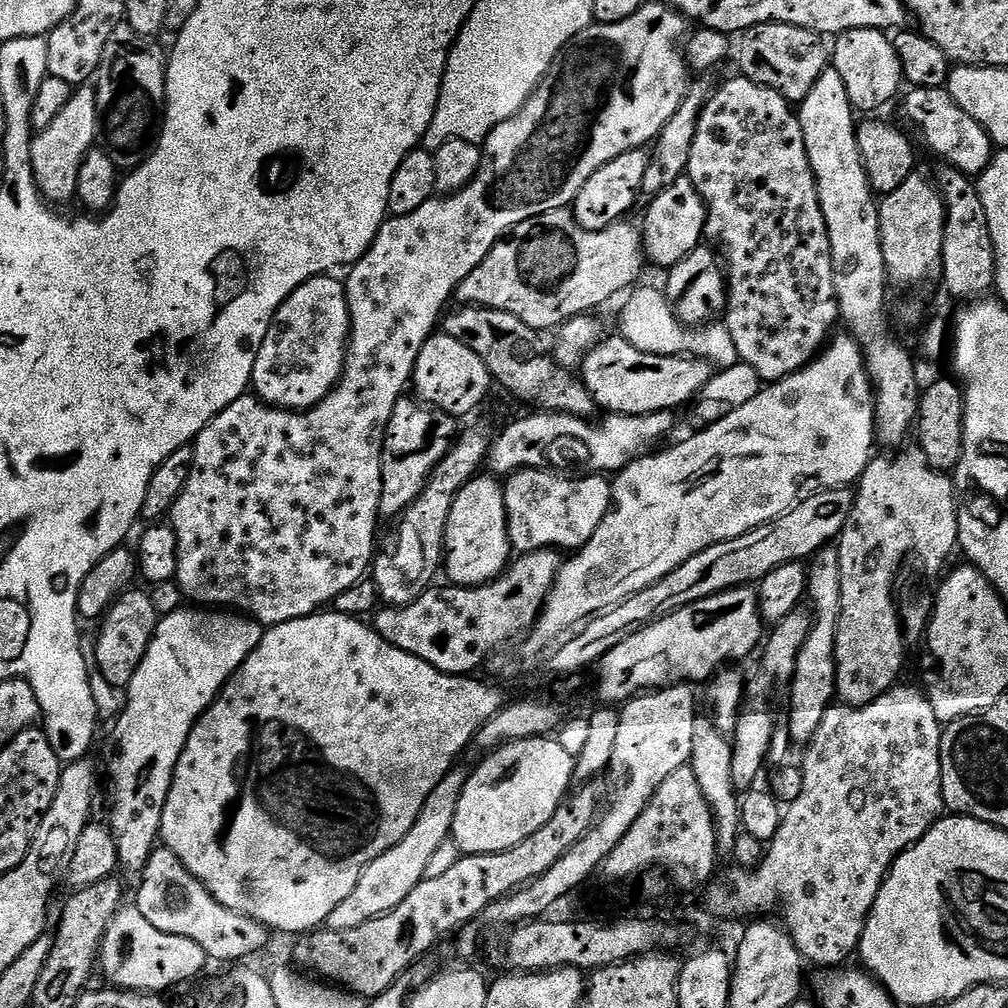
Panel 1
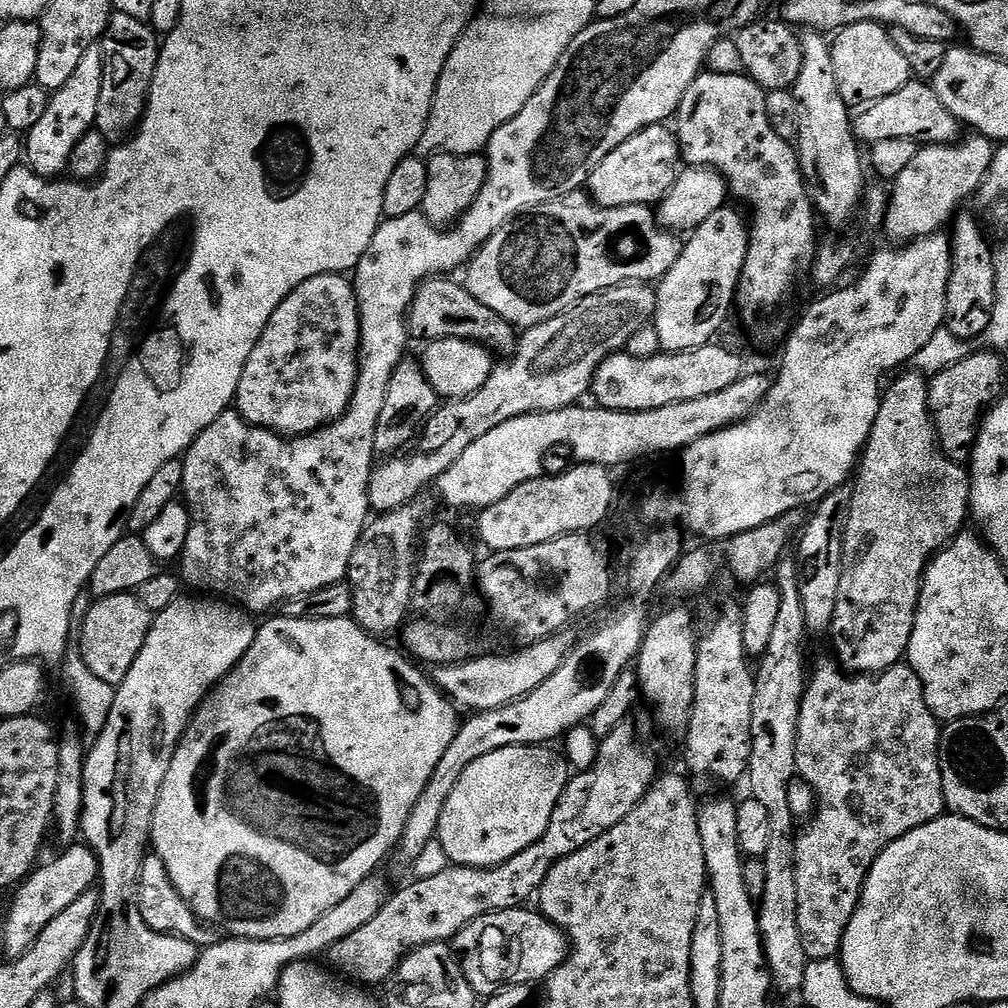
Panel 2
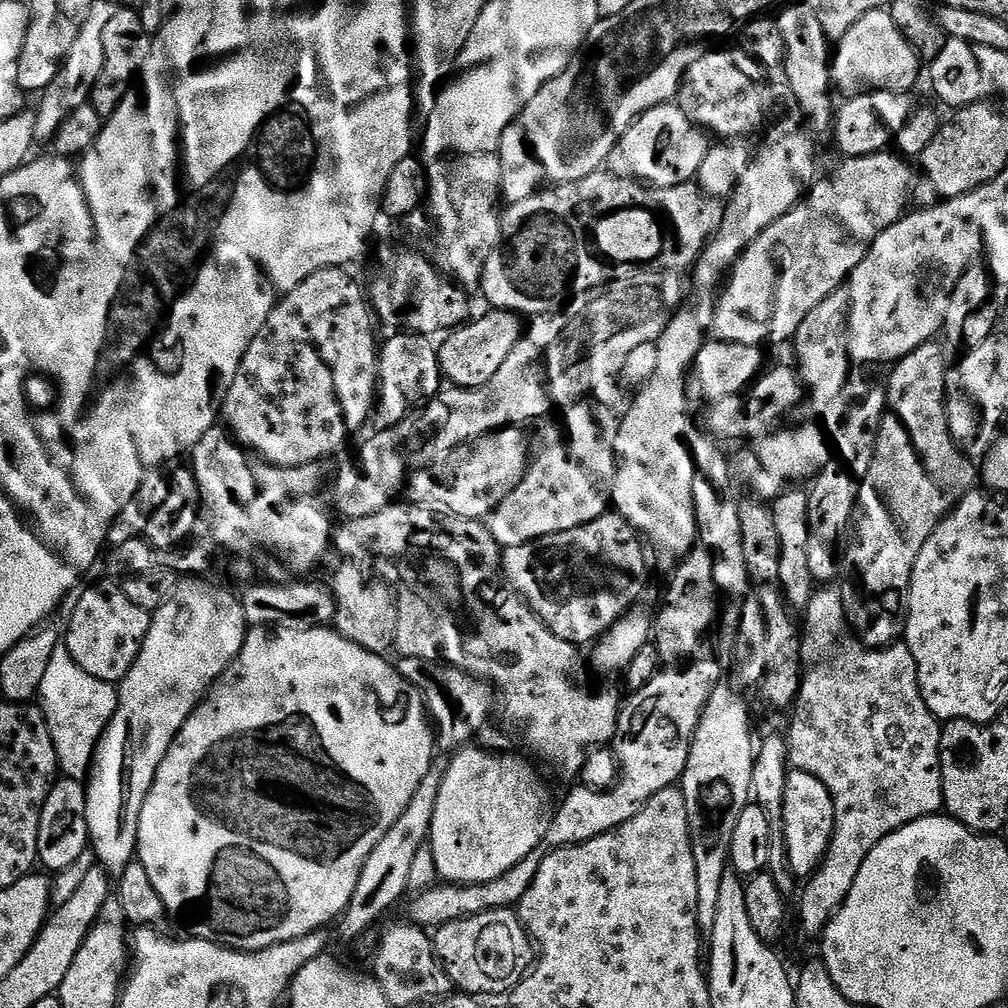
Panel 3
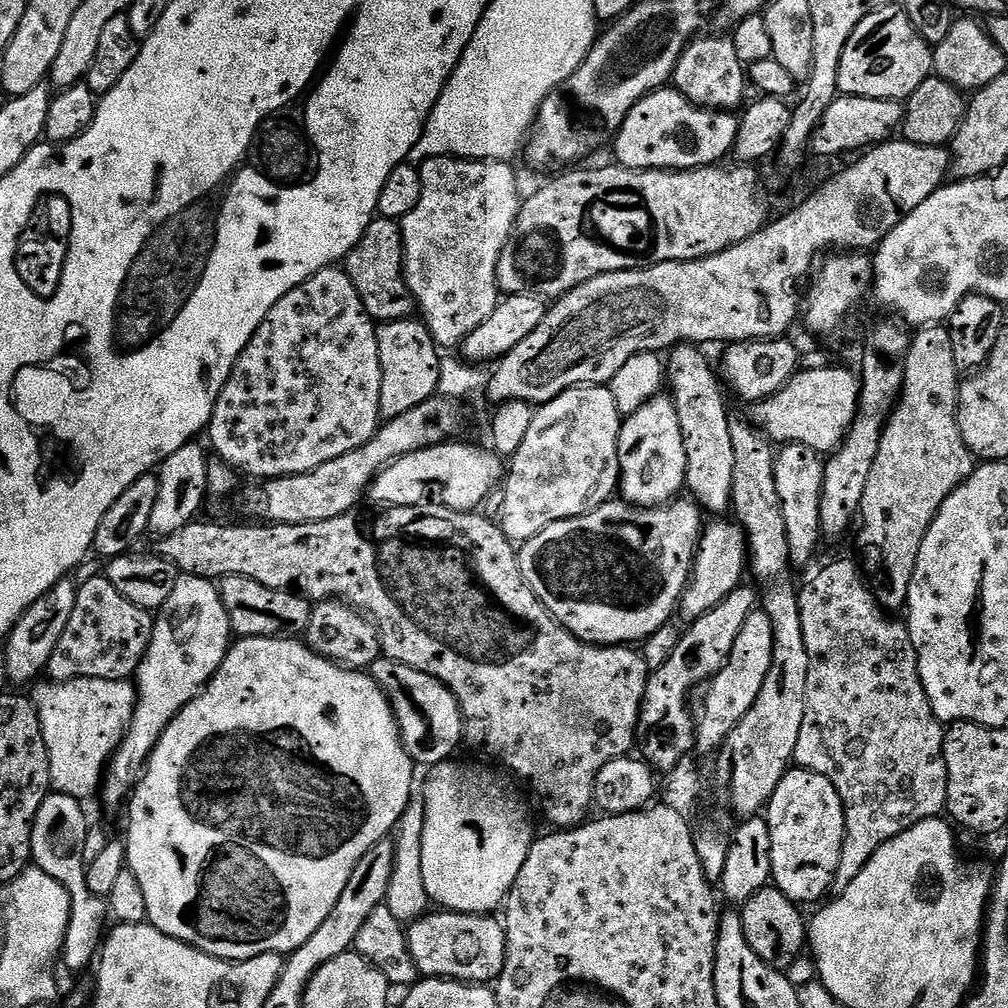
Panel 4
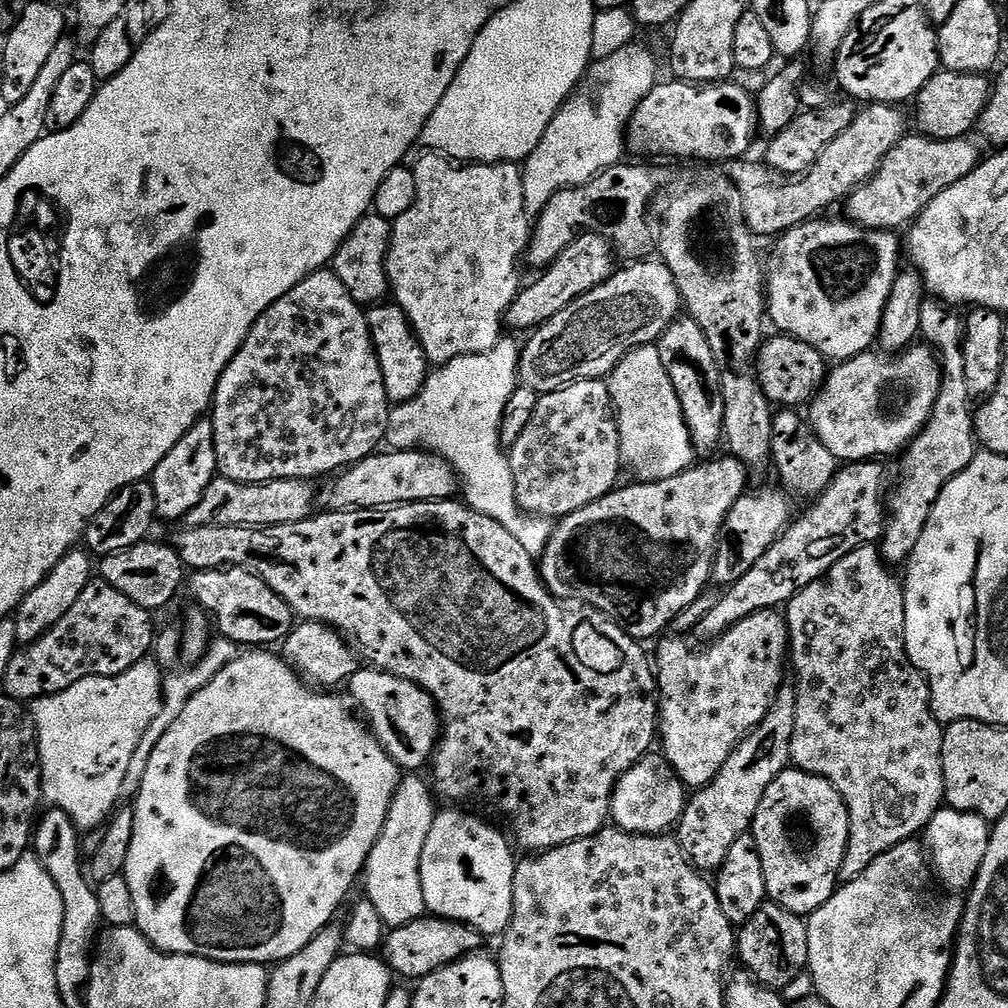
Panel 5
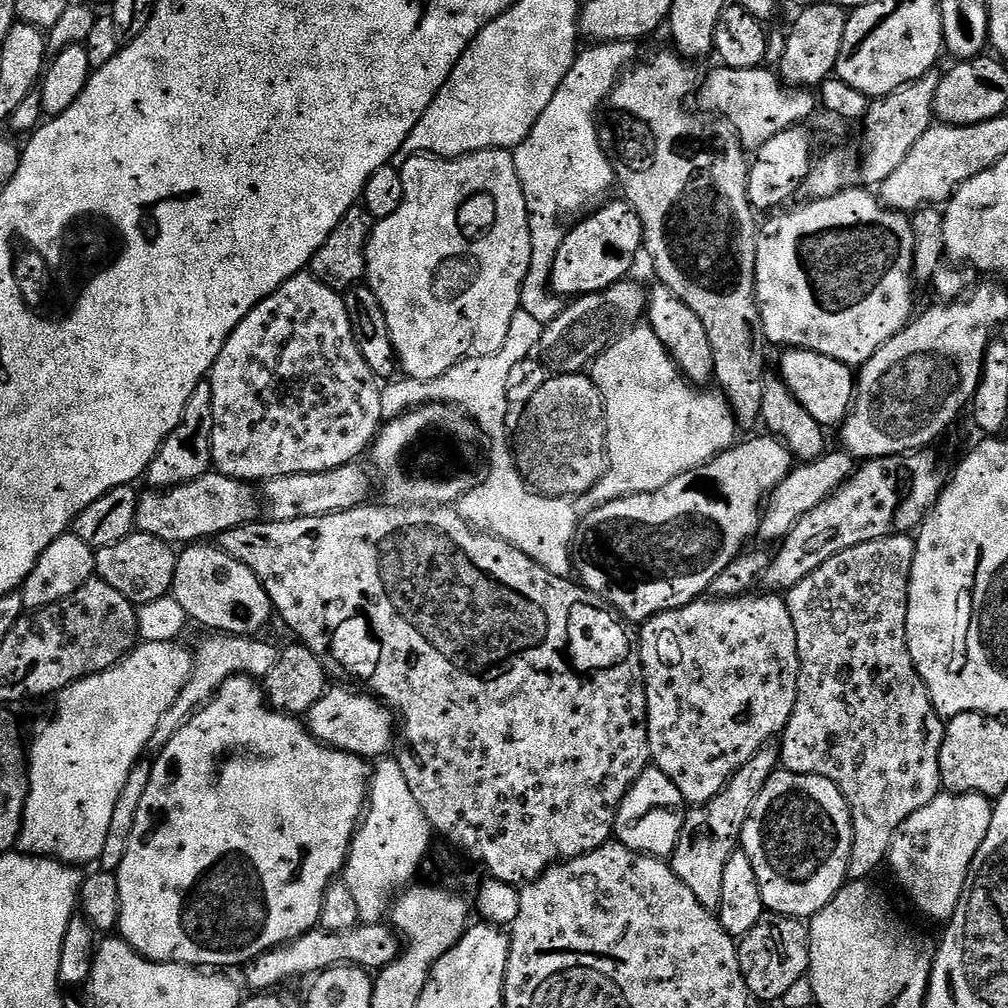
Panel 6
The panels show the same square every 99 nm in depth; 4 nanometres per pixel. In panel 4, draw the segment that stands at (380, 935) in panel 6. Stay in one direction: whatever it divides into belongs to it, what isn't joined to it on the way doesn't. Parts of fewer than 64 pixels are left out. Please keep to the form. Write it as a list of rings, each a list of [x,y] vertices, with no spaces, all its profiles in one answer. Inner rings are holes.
[[[432,910],[407,925],[408,950],[417,973],[424,978],[491,985],[500,979],[506,962],[503,923],[488,914]]]

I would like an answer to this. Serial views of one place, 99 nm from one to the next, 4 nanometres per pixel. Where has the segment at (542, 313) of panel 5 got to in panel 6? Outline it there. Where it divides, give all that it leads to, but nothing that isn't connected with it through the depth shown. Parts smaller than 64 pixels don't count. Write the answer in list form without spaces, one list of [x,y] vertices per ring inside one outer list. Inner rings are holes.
[[[617,198],[613,204],[598,209],[593,216],[565,231],[553,262],[551,291],[561,298],[575,298],[606,290],[629,275],[643,247],[644,231],[638,214],[627,202]]]

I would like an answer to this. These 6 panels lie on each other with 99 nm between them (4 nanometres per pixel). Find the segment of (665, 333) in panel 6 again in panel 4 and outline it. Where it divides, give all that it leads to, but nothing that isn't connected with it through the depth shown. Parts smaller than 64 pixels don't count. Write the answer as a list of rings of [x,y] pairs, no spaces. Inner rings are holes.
[[[687,342],[671,349],[666,356],[666,380],[669,385],[672,383],[670,395],[678,410],[678,426],[682,426],[686,446],[684,482],[687,491],[705,513],[724,514],[732,502],[734,482],[734,442],[730,442],[732,420],[728,416],[725,389],[717,369],[715,372],[711,362],[700,352],[703,351],[697,345]]]

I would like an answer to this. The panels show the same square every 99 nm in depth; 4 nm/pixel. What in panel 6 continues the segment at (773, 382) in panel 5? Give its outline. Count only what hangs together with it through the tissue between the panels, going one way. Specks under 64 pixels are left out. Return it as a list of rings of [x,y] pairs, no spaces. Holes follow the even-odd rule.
[[[789,348],[779,354],[778,375],[786,382],[790,394],[802,402],[802,407],[810,414],[810,418],[825,426],[843,425],[852,410],[852,401],[856,398],[856,376],[853,369],[834,358],[826,358],[826,354],[814,354],[801,348]]]

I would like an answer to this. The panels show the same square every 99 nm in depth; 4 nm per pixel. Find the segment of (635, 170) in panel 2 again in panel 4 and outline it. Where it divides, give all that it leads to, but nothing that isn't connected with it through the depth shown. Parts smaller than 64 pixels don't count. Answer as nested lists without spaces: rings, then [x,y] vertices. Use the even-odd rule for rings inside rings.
[[[665,86],[642,97],[630,114],[626,114],[626,122],[622,122],[614,137],[615,163],[621,168],[643,172],[685,172],[691,168],[716,166],[727,152],[729,155],[735,149],[739,129],[740,121],[731,111],[699,108],[675,86]]]

